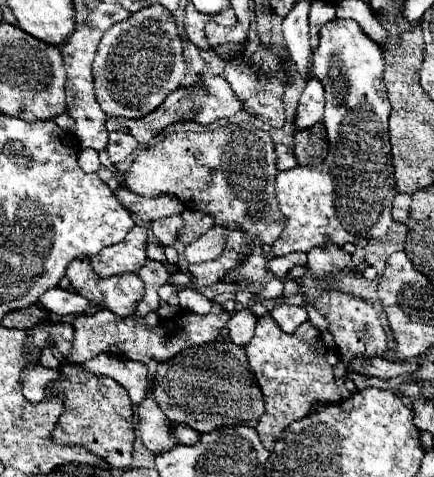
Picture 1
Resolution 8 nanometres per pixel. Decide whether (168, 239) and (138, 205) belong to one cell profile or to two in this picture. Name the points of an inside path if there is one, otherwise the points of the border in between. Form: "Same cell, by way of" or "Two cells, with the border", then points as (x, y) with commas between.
Two cells, with the border (151, 222), (172, 215), (181, 215)

